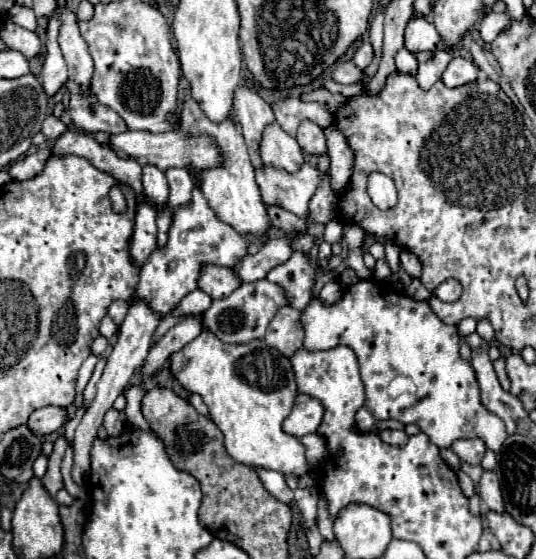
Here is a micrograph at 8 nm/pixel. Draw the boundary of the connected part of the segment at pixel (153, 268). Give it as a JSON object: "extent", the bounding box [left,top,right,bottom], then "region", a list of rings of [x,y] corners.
{"extent":[135,188,247,314],"region":[[[193,188],[191,202],[193,204],[175,210],[167,246],[157,248],[141,268],[141,280],[135,290],[135,298],[143,298],[157,314],[167,314],[171,308],[179,304],[179,300],[185,294],[197,290],[197,278],[203,264],[217,264],[231,268],[247,252],[247,240],[237,232],[233,232],[229,224],[213,216],[213,210],[209,208],[199,188]]]}

